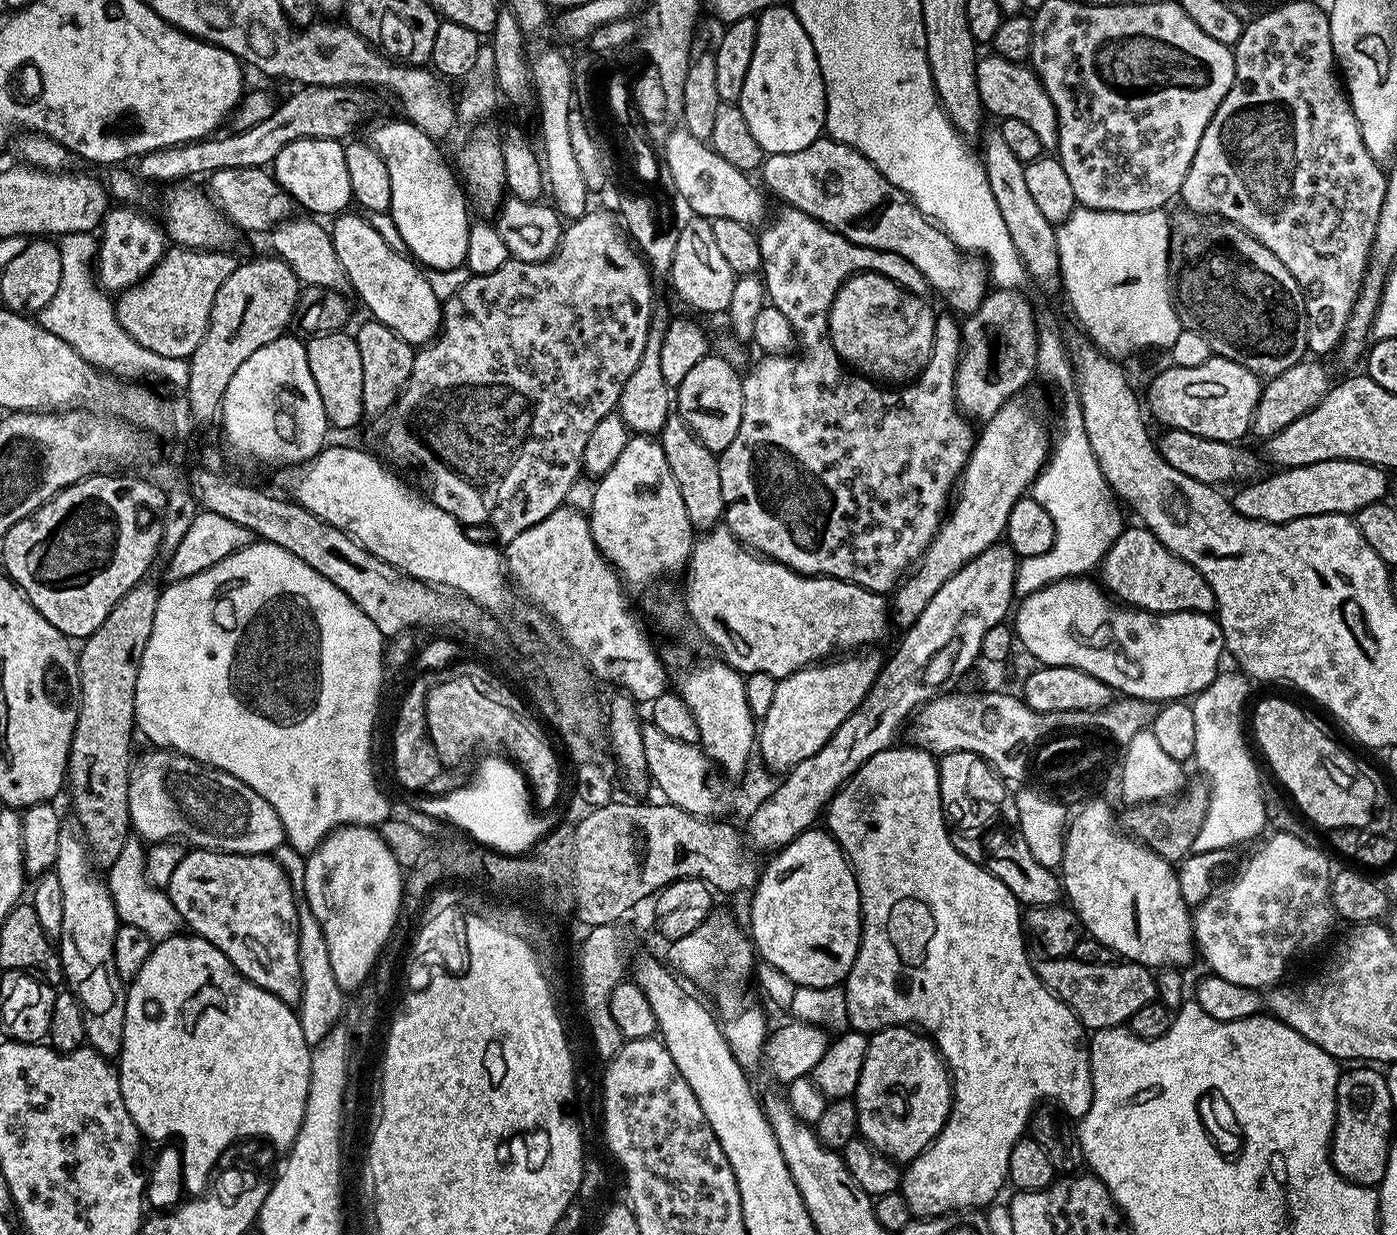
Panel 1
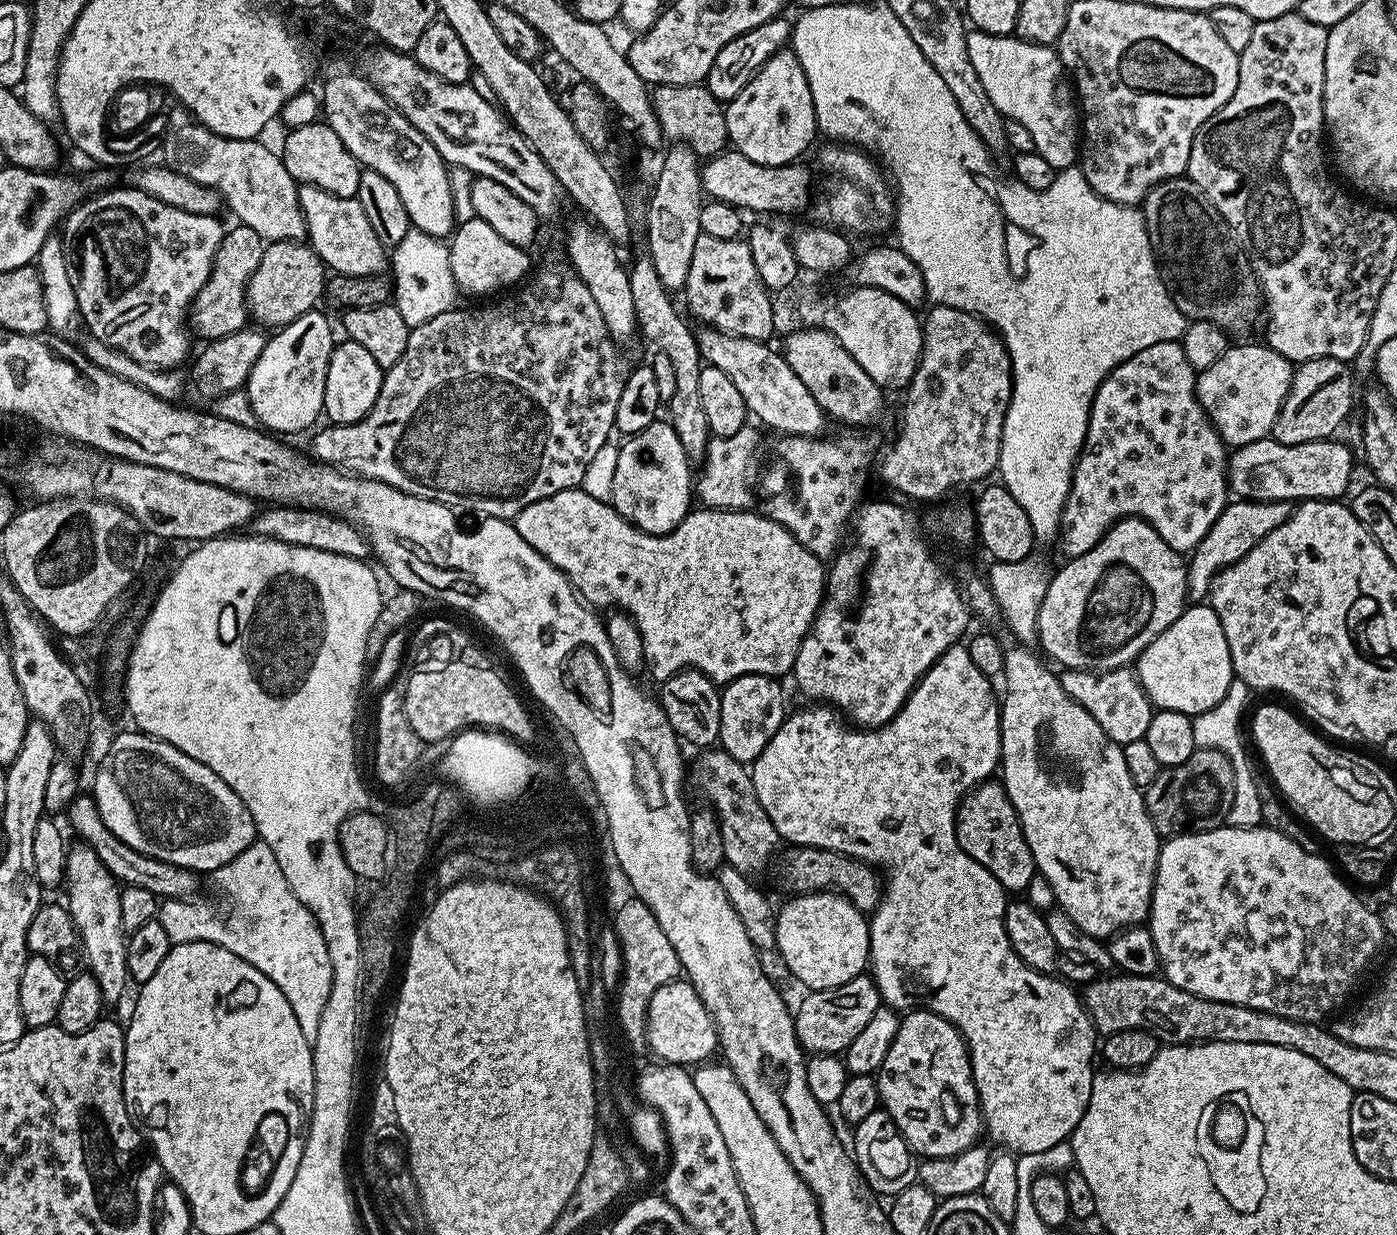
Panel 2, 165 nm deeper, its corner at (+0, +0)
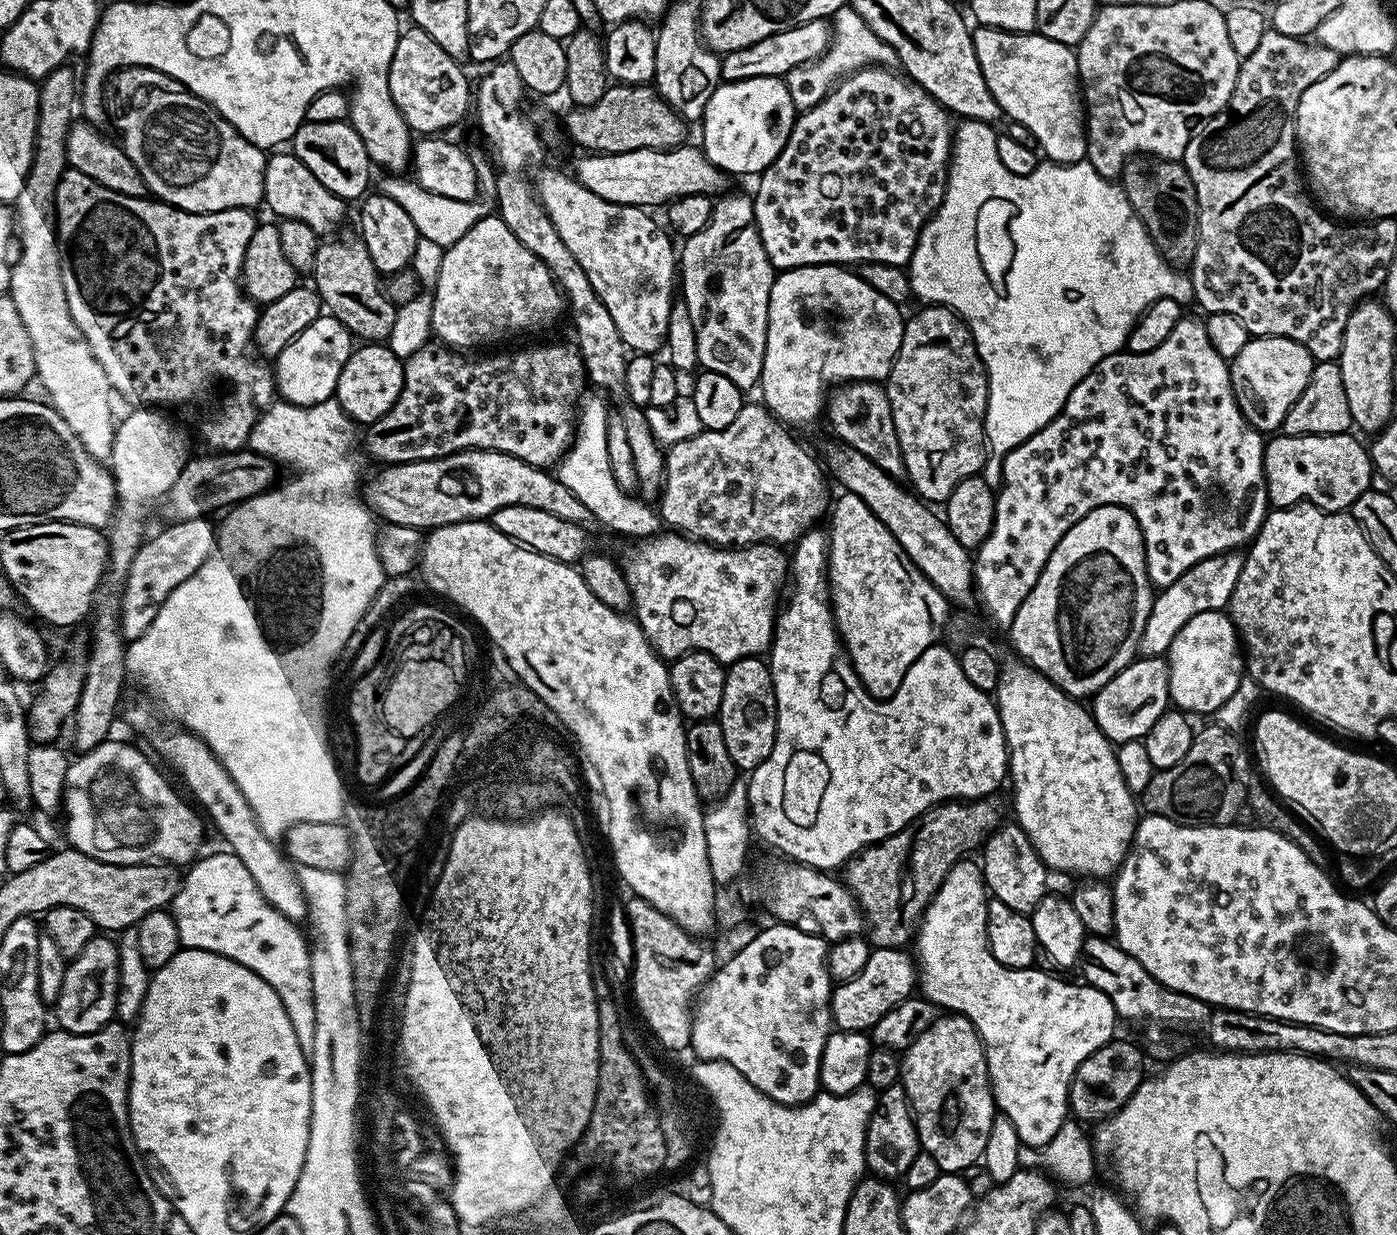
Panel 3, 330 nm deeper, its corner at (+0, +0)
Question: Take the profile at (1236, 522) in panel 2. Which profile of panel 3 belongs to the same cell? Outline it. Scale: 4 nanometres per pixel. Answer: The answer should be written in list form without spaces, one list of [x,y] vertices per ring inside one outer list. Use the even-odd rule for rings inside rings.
[[[1240,550],[1214,554],[1210,558],[1202,558],[1182,578],[1178,578],[1170,586],[1159,589],[1155,593],[1150,618],[1146,618],[1146,626],[1142,630],[1140,656],[1164,656],[1174,642],[1178,630],[1195,618],[1197,614],[1218,612],[1227,609],[1230,598],[1234,594],[1234,586],[1238,586],[1238,574],[1242,574],[1245,553]]]

